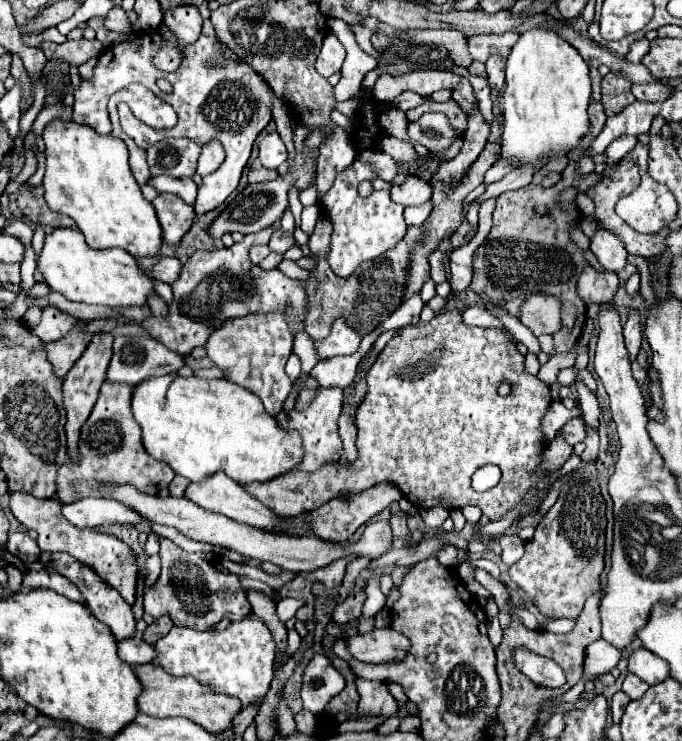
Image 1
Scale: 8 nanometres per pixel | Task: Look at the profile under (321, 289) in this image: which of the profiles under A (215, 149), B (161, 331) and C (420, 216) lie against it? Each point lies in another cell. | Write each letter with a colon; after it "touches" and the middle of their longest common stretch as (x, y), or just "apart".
A: apart
B: touches (306, 303)
C: touches (416, 225)

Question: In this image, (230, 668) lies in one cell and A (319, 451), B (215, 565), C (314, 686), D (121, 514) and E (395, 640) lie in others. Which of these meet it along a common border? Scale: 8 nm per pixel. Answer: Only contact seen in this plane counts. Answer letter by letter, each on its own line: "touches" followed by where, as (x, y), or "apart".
A: apart
B: touches (192, 628)
C: apart
D: apart
E: apart

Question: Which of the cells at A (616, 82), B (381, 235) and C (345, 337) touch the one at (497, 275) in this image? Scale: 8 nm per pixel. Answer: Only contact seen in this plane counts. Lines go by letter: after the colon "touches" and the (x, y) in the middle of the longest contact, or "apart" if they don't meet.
A: touches (603, 109)
B: apart
C: apart

